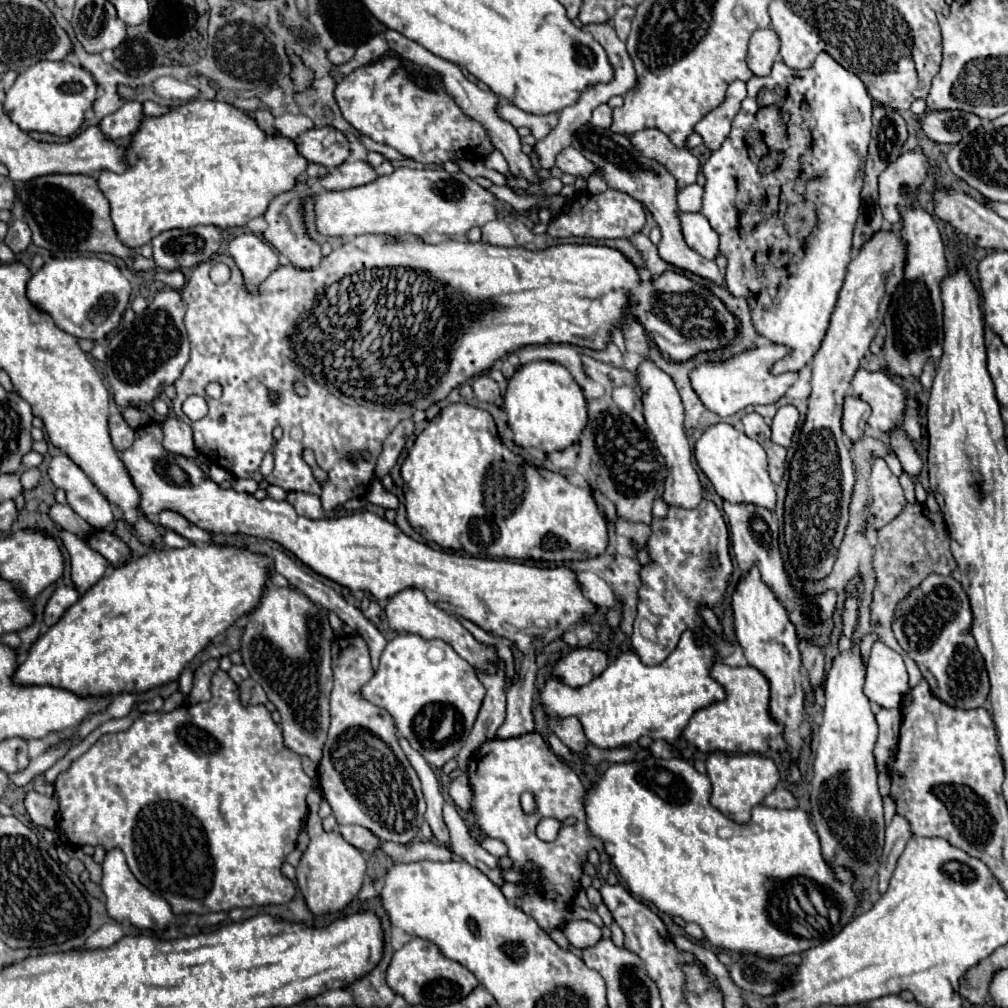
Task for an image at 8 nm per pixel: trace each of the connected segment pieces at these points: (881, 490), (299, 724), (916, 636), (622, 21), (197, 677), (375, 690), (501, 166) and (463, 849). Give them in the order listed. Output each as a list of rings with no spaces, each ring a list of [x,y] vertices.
[[[876,460],[872,466],[870,494],[872,494],[870,512],[874,516],[872,528],[876,528],[876,530],[890,524],[906,508],[906,498],[904,498],[902,486],[900,486],[898,478],[890,472],[890,468],[884,460]]]
[[[266,586],[260,600],[260,608],[250,614],[250,620],[244,628],[244,638],[240,646],[242,662],[250,672],[250,678],[256,680],[268,700],[276,706],[282,716],[282,734],[284,744],[302,756],[308,756],[314,764],[320,762],[322,748],[328,736],[330,726],[330,704],[328,696],[332,692],[332,668],[330,668],[330,648],[334,642],[334,630],[328,624],[328,612],[316,606],[308,596],[292,588],[274,588]]]
[[[930,574],[896,608],[892,622],[902,650],[914,660],[938,700],[952,708],[972,710],[988,700],[990,682],[984,658],[972,636],[972,610],[966,592],[952,576]]]
[[[622,6],[614,14],[612,22],[614,22],[614,30],[616,30],[616,34],[618,34],[620,40],[626,40],[628,32],[630,32],[630,20],[632,20],[632,16],[634,16],[634,8],[630,8],[630,6]]]
[[[208,660],[204,662],[196,672],[194,672],[194,684],[192,691],[188,695],[189,704],[198,704],[204,700],[211,699],[212,674],[218,670],[218,660]]]
[[[398,634],[390,640],[378,672],[362,688],[362,696],[388,710],[398,732],[436,768],[452,760],[468,740],[484,694],[474,668],[448,642],[424,640],[418,634]]]
[[[494,150],[492,154],[488,154],[488,156],[484,158],[484,166],[486,166],[486,168],[494,168],[494,170],[498,170],[498,172],[504,174],[504,176],[510,174],[508,162],[502,158],[502,154],[500,154],[498,150]]]
[[[450,802],[444,804],[444,822],[446,822],[450,833],[450,850],[456,856],[460,856],[462,860],[466,860],[468,864],[472,864],[478,870],[482,870],[496,886],[502,886],[504,884],[504,876],[502,876],[502,868],[500,868],[498,858],[492,856],[490,852],[486,852],[471,837],[464,820],[458,816],[454,804],[450,804]]]

